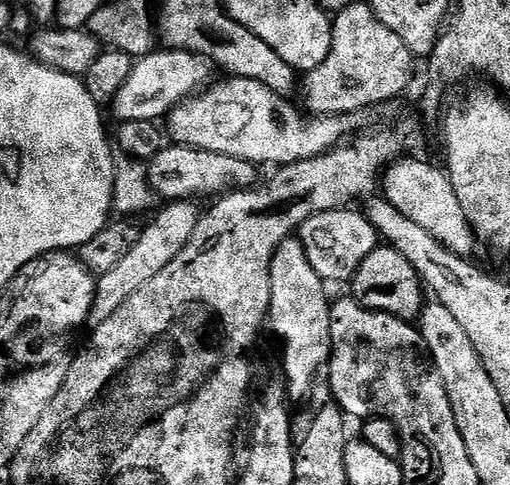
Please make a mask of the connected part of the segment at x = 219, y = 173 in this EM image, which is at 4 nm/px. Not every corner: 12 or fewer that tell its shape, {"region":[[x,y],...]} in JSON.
{"region":[[167,144],[146,165],[166,203],[248,189],[259,166]]}

